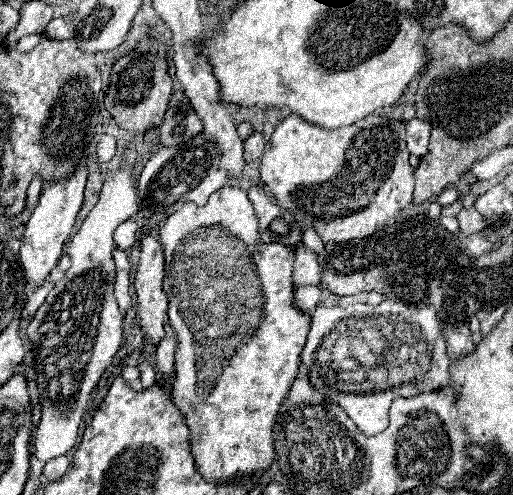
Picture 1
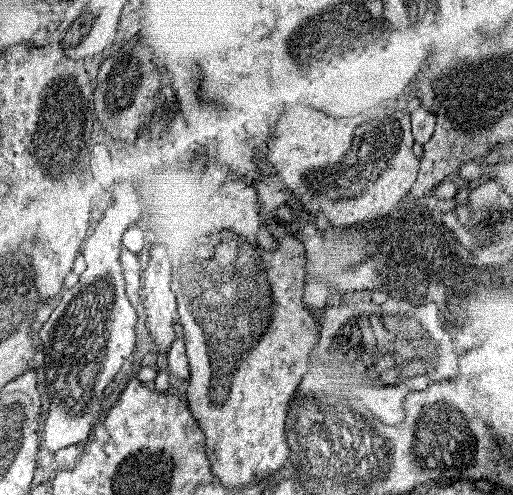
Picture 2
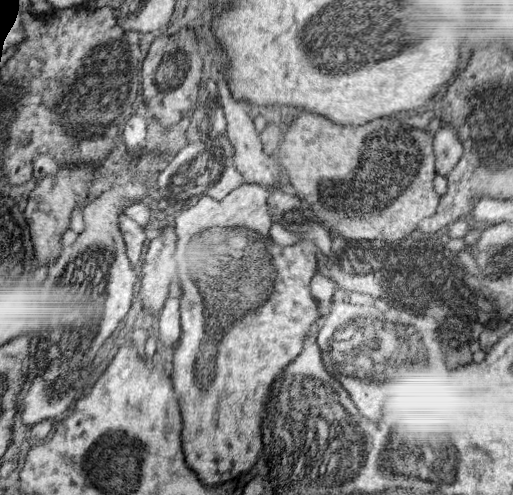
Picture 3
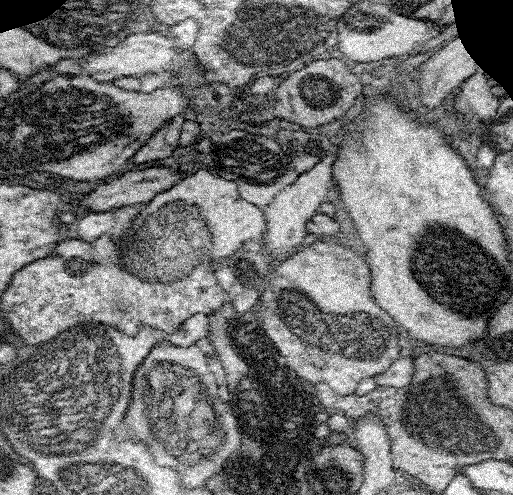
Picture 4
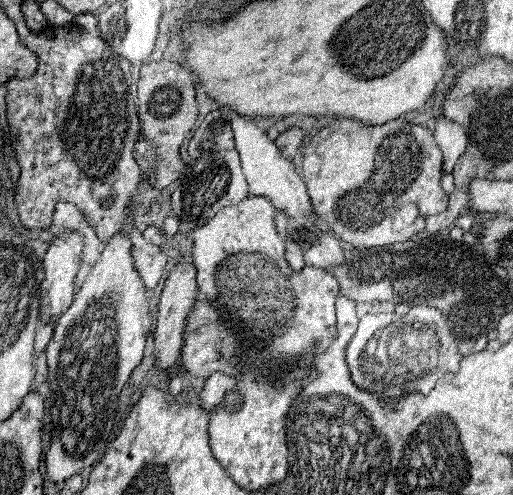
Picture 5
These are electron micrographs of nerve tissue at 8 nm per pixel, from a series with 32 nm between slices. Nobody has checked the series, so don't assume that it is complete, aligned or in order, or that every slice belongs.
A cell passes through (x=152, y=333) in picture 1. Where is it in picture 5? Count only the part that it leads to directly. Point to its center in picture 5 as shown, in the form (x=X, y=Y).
(x=178, y=297)

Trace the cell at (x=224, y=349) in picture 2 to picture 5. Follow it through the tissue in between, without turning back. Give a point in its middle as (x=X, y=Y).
(x=290, y=316)

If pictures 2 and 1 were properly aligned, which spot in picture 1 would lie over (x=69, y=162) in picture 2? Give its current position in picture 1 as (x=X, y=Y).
(x=75, y=150)

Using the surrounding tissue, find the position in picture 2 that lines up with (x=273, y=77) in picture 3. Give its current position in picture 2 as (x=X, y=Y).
(x=251, y=83)

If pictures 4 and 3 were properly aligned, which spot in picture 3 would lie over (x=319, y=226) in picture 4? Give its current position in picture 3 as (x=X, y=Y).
(x=271, y=139)

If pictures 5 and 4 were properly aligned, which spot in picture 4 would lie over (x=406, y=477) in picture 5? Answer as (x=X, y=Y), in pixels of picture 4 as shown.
(x=73, y=473)

